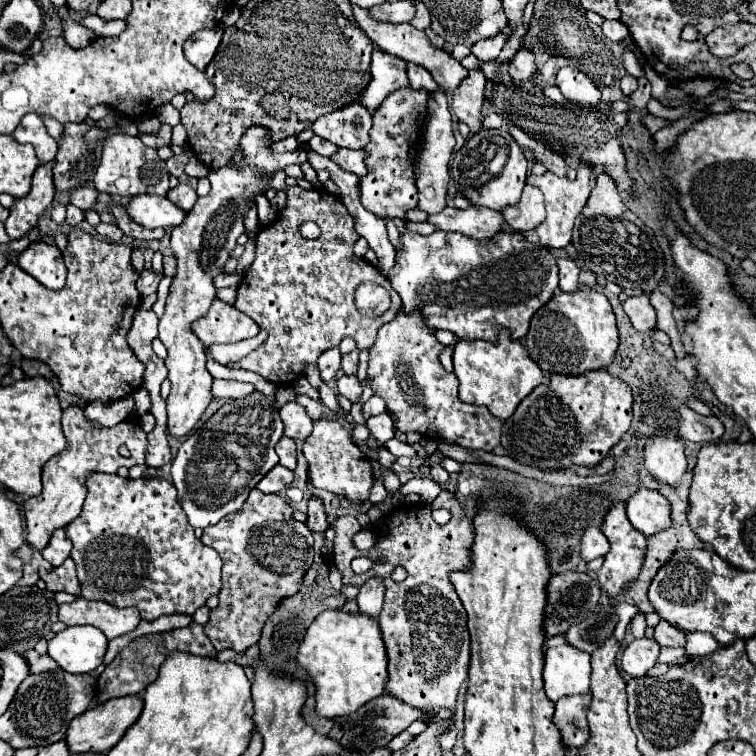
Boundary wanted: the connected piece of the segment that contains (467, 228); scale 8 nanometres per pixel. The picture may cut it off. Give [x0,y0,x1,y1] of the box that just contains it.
[428,206,504,240]

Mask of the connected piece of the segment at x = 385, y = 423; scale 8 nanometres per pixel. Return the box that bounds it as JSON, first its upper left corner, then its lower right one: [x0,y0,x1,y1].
[368,412,394,446]

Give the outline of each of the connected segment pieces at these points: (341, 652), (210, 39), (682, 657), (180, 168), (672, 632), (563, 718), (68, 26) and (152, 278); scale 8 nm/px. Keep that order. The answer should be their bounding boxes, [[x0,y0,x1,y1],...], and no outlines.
[[298,610,386,718],[184,28,222,70],[658,647,689,664],[166,149,194,178],[654,620,686,646],[554,694,592,748],[58,10,96,48],[136,270,162,298]]

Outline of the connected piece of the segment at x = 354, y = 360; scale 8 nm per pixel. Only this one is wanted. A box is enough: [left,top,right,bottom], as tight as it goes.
[342,348,360,374]

